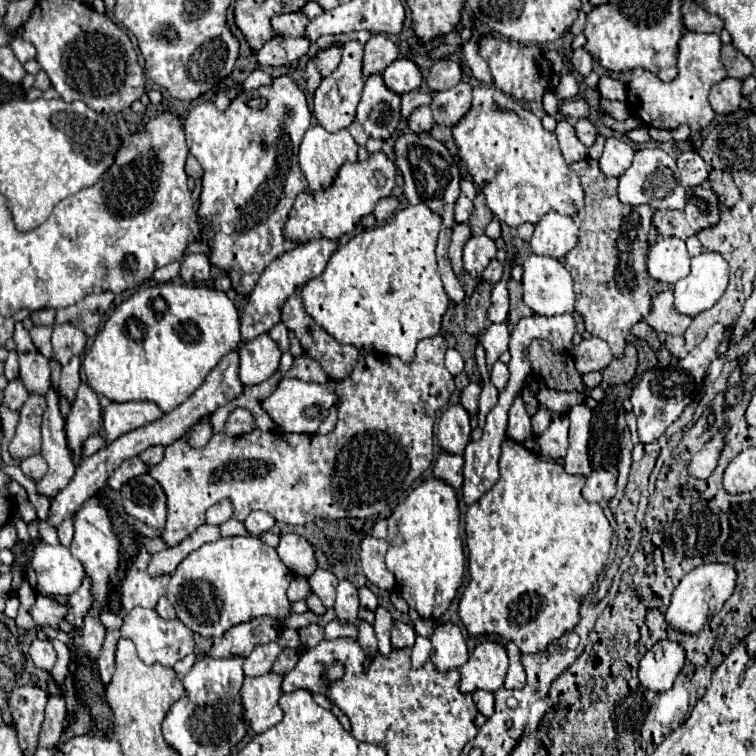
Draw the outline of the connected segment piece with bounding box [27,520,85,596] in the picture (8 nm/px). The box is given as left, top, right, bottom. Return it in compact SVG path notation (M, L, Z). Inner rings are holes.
M33 520L31 524L27 524L31 540L35 542L31 568L37 574L37 592L45 596L69 596L81 586L85 578L83 564L71 556L69 548L61 544L49 546L45 542L39 542L41 540L37 533L38 523L39 520Z

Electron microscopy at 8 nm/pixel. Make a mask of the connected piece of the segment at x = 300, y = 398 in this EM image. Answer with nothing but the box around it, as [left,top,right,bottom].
[261,378,339,434]

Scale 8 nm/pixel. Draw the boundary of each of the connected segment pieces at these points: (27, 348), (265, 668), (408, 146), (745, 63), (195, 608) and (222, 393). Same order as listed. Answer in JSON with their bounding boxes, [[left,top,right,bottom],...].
[[13,322,35,352],[243,642,281,676],[395,132,465,304],[721,44,753,80],[167,536,293,638],[45,348,243,528]]

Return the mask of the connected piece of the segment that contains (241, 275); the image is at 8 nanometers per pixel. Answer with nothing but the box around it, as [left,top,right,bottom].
[185,74,311,296]

